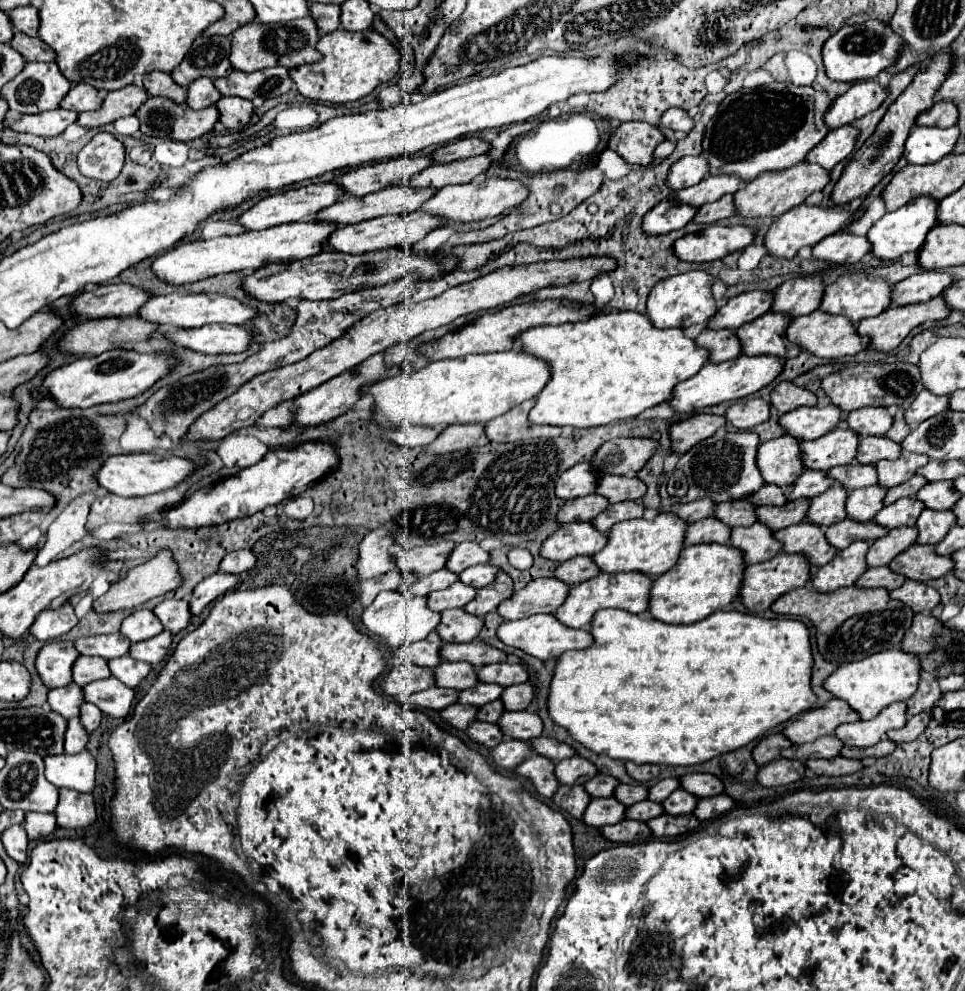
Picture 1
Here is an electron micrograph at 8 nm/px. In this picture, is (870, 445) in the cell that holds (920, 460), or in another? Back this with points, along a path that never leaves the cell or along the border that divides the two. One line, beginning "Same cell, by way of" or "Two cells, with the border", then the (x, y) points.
Two cells, with the border (875, 465), (877, 462), (886, 459), (896, 460), (897, 458), (899, 458), (899, 456), (901, 456), (903, 451)

